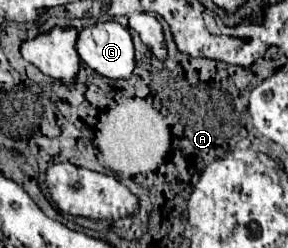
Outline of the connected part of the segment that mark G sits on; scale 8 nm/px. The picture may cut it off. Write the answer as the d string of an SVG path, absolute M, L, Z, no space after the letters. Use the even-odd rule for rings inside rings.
M115 21L85 27L79 33L77 51L91 69L107 79L127 81L135 69L131 35Z

